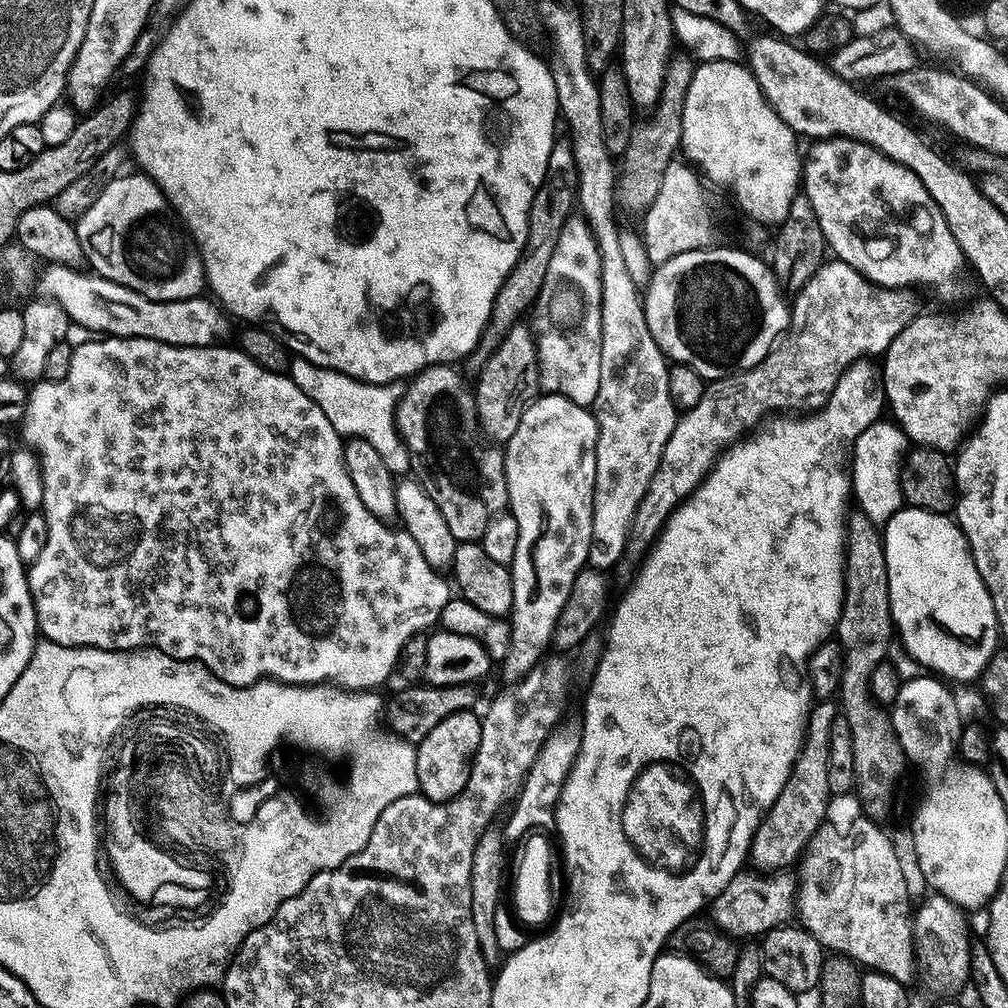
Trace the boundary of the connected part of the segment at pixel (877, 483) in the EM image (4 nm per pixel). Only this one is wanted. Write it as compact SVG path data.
M891 419L880 420L871 425L869 431L858 434L850 457L852 491L859 511L866 514L878 526L888 523L894 513L902 507L900 495L900 469L910 448L908 436L903 428Z

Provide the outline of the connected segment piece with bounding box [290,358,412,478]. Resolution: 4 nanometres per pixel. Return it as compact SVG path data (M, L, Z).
M303 358L293 359L290 369L292 380L330 418L330 426L342 438L364 440L375 450L380 463L393 477L404 478L412 472L412 453L401 442L396 429L396 404L402 398L405 385L399 380L389 384L368 384L355 380L333 368L320 368Z

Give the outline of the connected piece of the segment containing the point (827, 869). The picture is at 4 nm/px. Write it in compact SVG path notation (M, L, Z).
M859 818L849 828L835 828L825 823L812 836L799 861L800 876L794 908L800 912L799 923L818 941L821 948L839 954L868 970L875 970L911 985L914 970L912 937L913 909L908 909L908 880L904 877L904 864L892 845L892 840L875 820Z

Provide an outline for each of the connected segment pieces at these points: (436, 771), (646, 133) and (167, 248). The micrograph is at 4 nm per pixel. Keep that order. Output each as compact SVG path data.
M472 710L460 711L443 719L417 744L415 765L418 766L419 793L436 803L456 797L468 784L472 762L481 742L481 717Z
M673 55L665 66L662 78L661 94L655 107L651 109L652 121L649 124L633 127L630 146L626 146L622 157L622 171L616 181L616 204L628 212L643 214L658 198L658 186L662 186L662 174L668 164L673 163L678 149L681 147L683 106L686 94L694 78L697 61L691 55Z
M143 174L124 175L117 175L111 180L98 194L94 206L75 221L87 267L95 275L118 282L151 300L185 300L201 295L206 288L204 263L200 261L195 243L183 231L172 233L168 201L160 193L159 186Z

